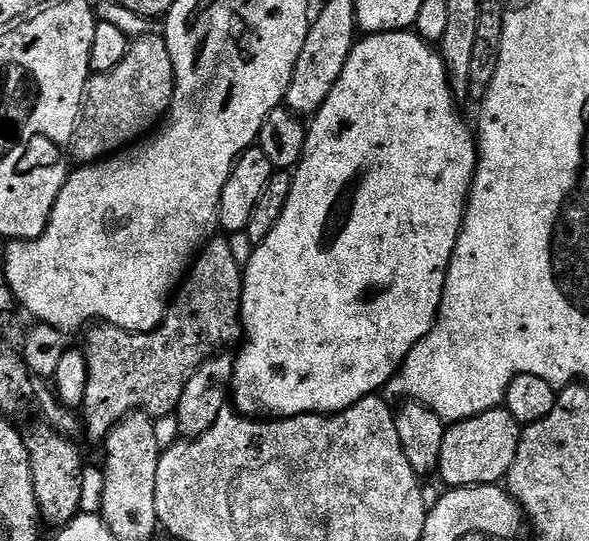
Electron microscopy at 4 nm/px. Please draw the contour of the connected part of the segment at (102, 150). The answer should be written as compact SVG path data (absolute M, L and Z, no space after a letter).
M147 35L133 44L114 68L94 75L85 90L85 99L71 141L72 159L82 165L92 164L122 151L138 138L152 133L162 123L173 103L173 63L164 35Z

